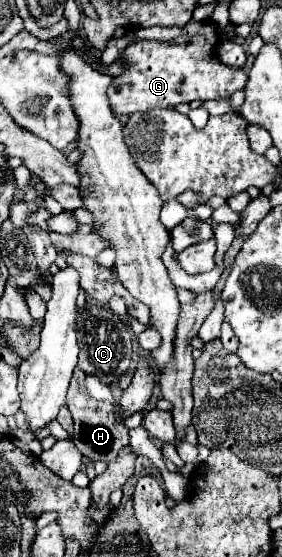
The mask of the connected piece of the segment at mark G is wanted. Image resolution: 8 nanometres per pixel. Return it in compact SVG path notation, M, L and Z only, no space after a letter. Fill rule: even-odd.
M190 20L176 40L136 40L130 44L118 56L118 60L126 62L126 70L112 78L108 86L112 112L130 116L150 108L174 108L180 102L228 98L236 90L242 90L248 74L242 68L230 68L218 60L216 46L220 38L220 30L212 20Z

